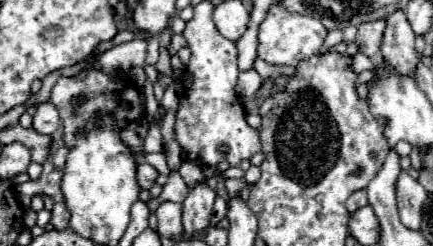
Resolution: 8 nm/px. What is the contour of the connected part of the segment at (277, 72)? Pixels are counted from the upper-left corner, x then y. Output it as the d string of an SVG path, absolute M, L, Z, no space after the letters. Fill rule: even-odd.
M257 58L253 64L253 69L263 78L271 77L278 79L282 76L291 76L293 68L291 66L271 66L261 59Z

